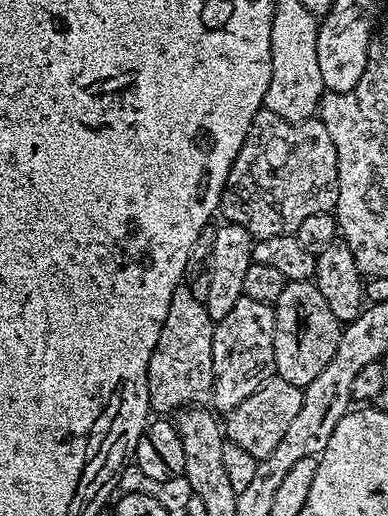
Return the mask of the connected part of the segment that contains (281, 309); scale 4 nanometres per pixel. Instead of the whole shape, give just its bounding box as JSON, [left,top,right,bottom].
[273,280,343,389]

